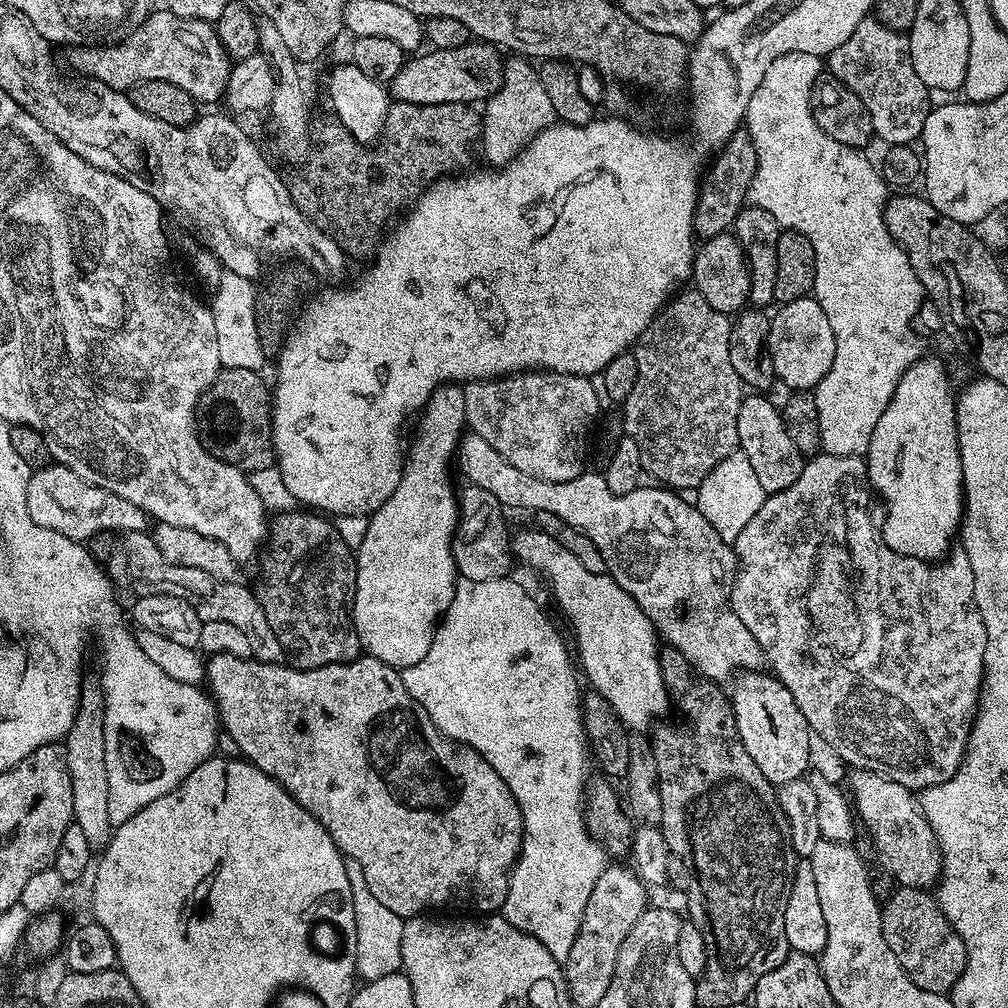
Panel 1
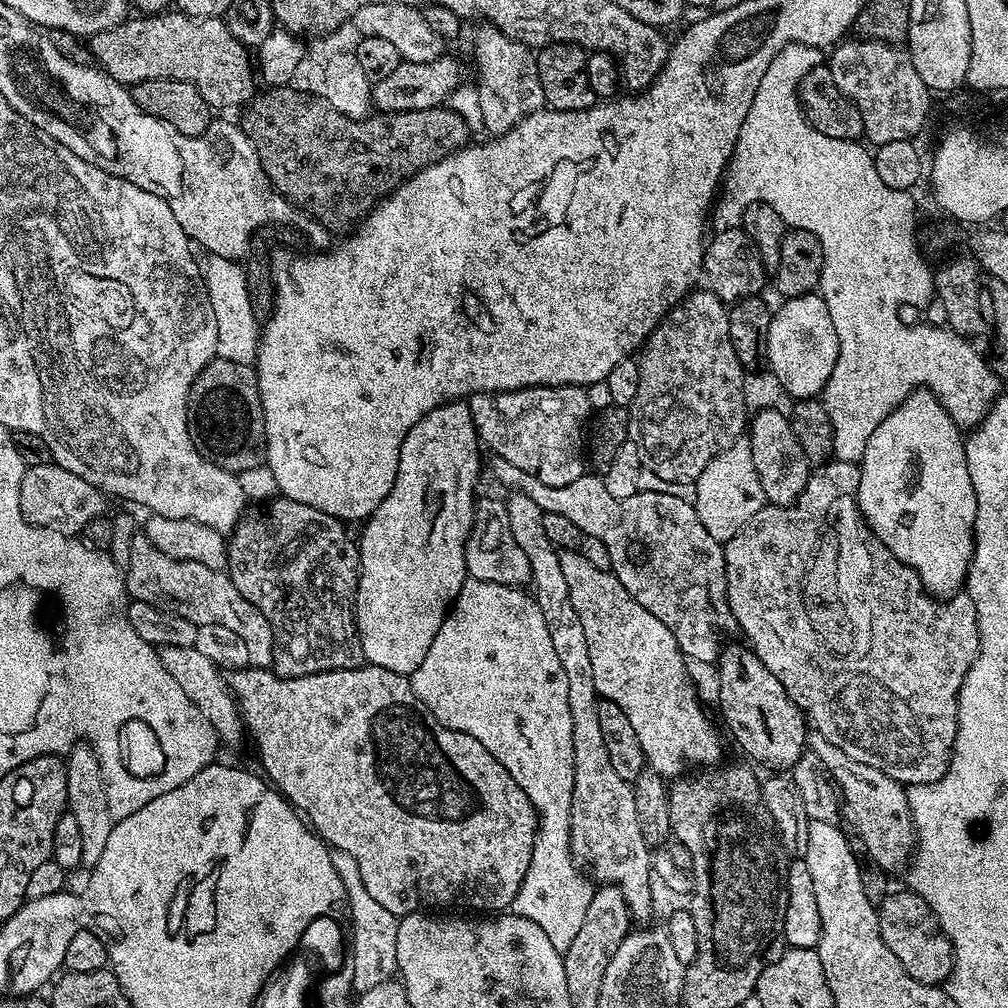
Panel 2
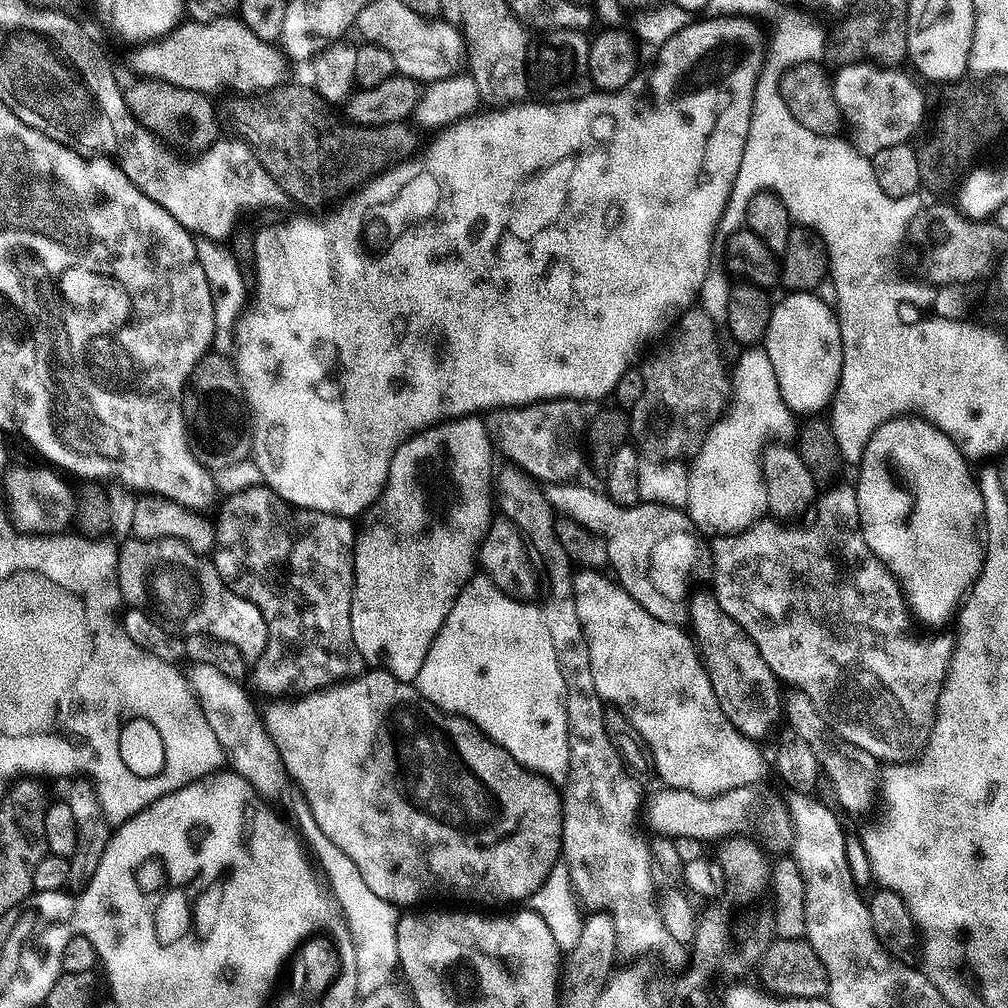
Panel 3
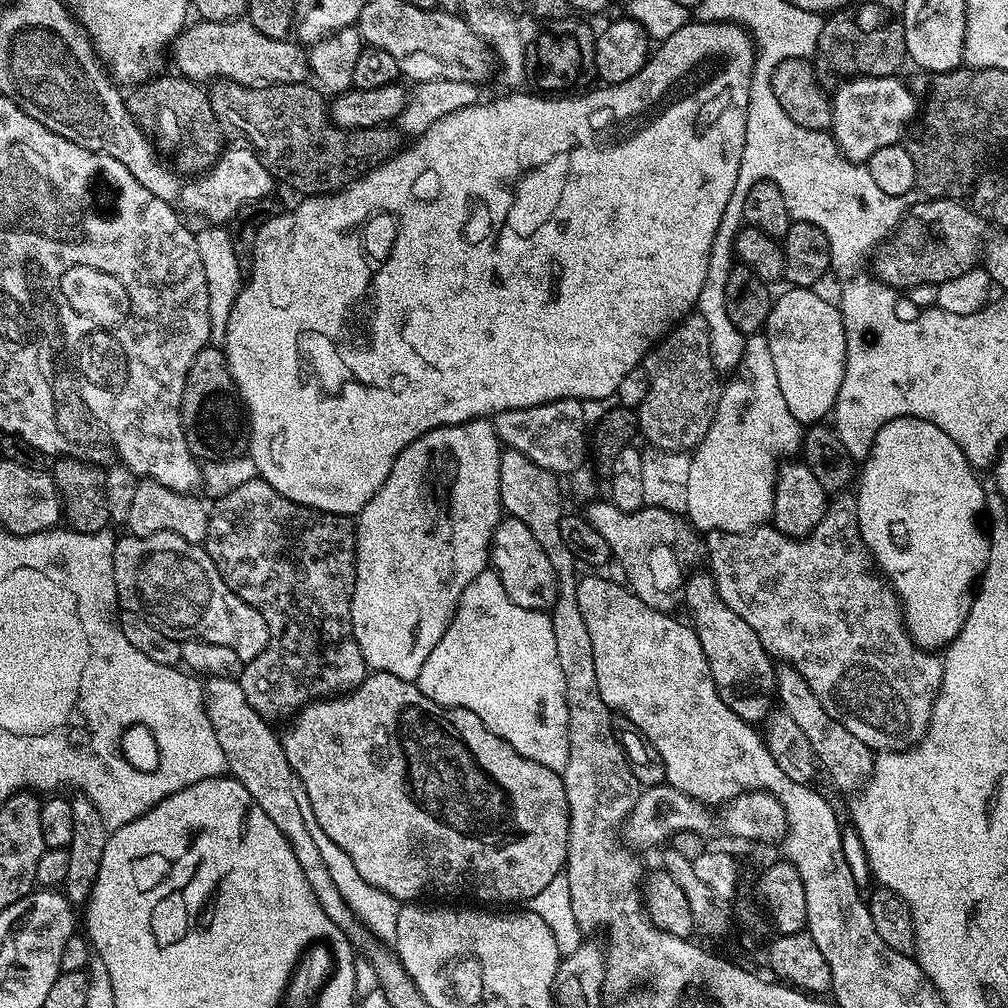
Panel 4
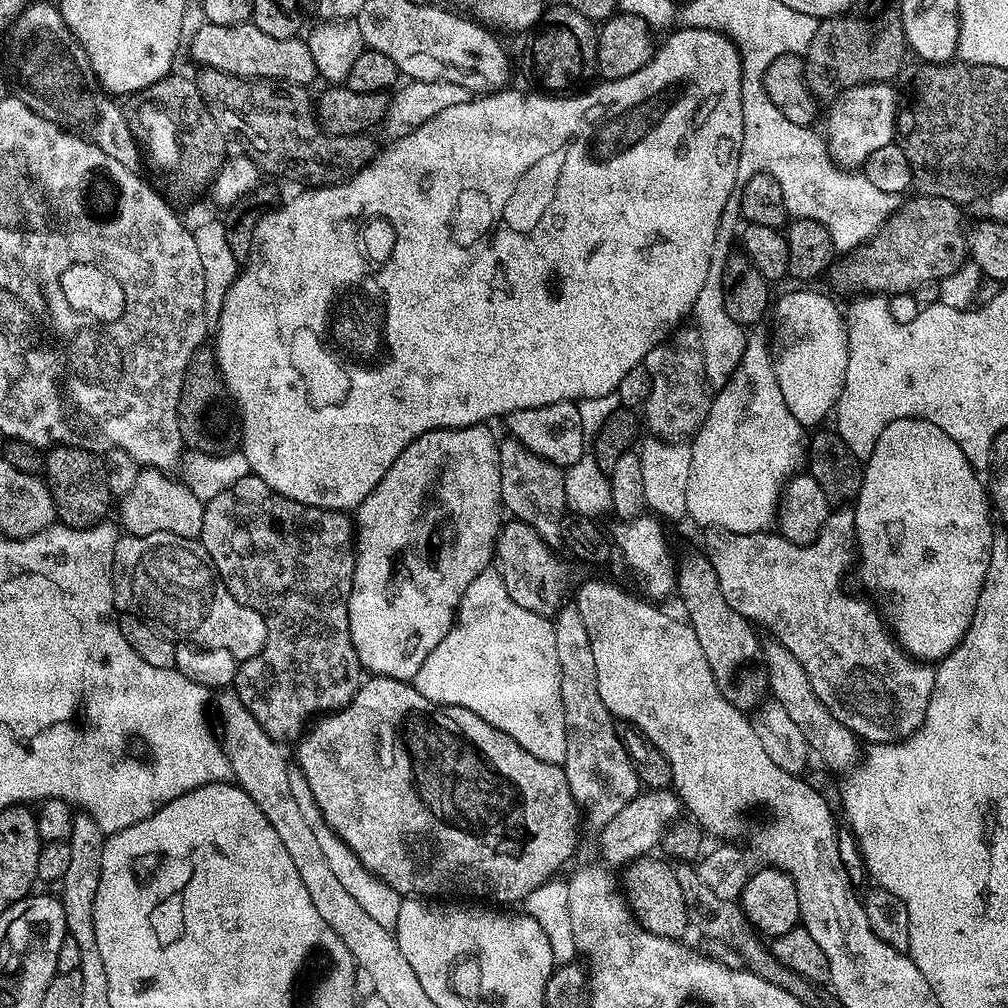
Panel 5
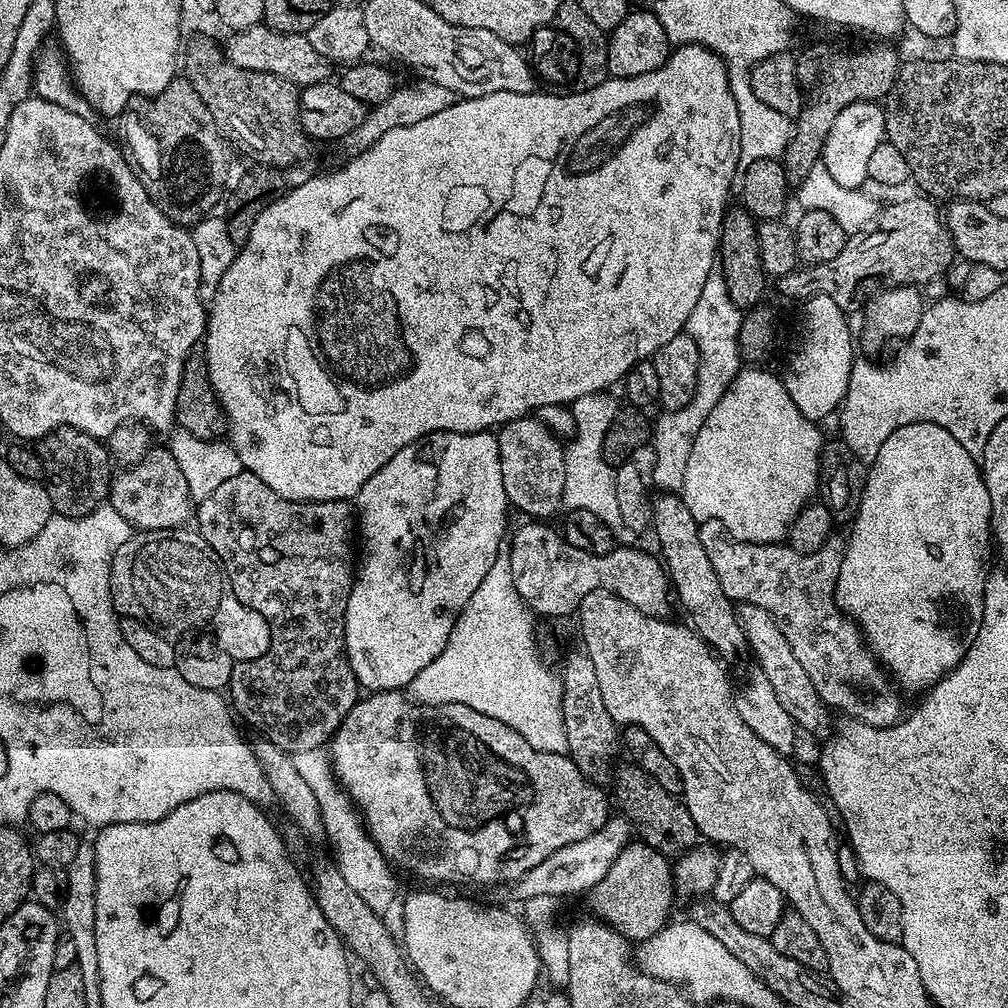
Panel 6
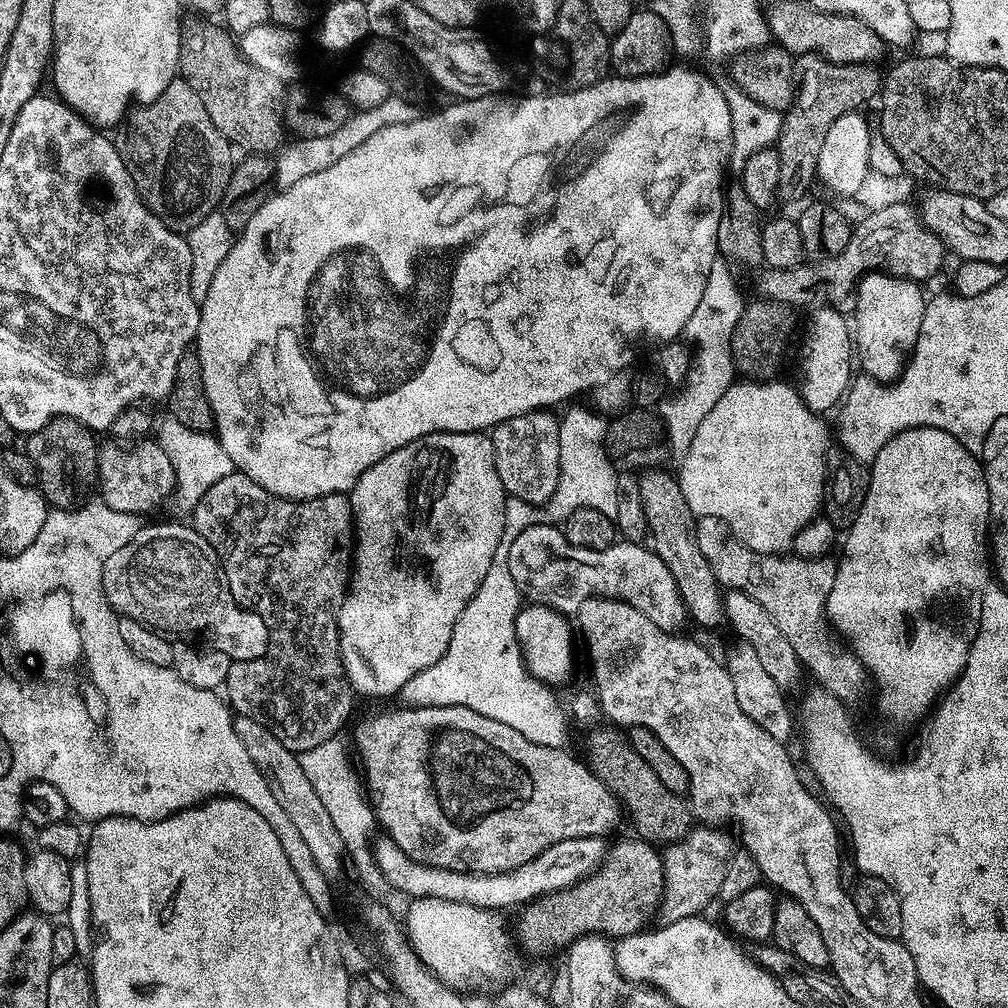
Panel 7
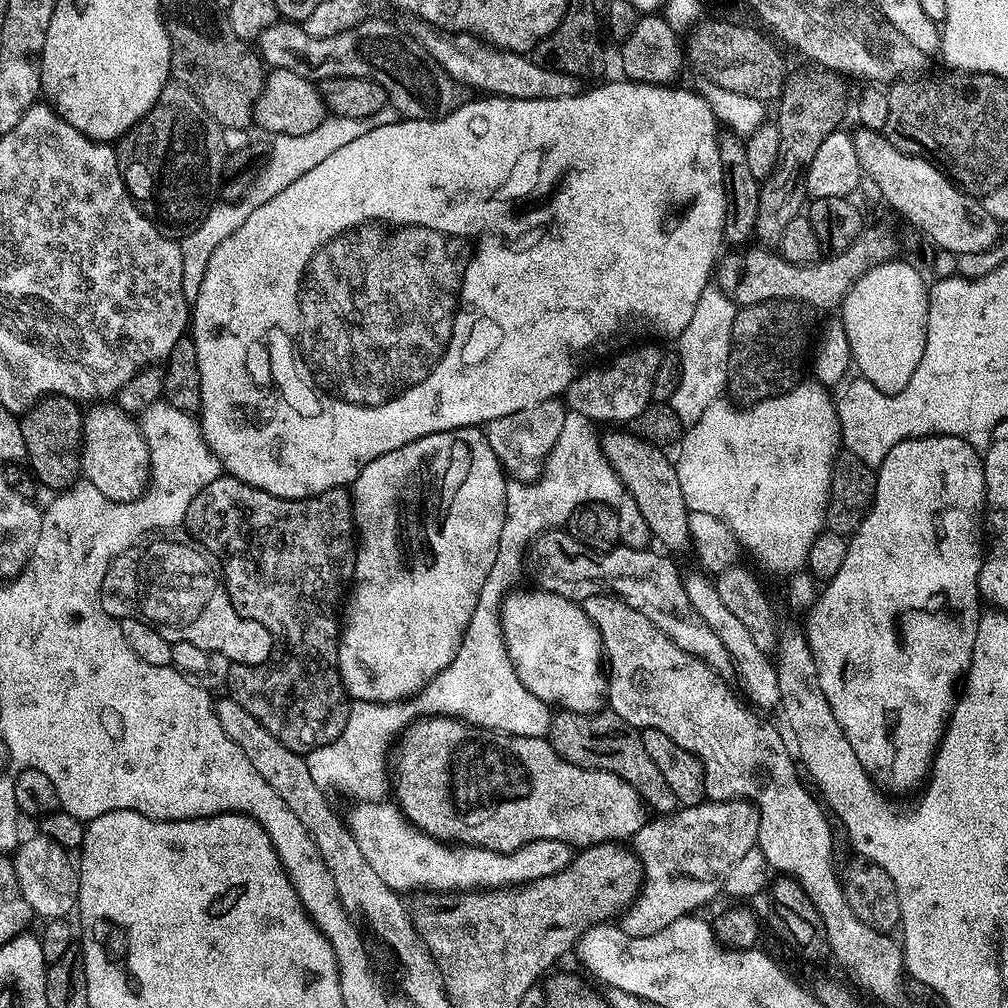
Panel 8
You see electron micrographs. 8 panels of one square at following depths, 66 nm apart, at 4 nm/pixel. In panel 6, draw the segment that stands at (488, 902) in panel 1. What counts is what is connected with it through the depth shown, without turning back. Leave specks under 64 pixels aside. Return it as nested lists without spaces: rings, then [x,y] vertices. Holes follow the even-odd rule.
[[[403,691],[374,692],[357,699],[330,741],[330,760],[334,765],[335,775],[339,783],[346,789],[352,803],[356,805],[371,839],[385,857],[405,864],[416,876],[424,880],[448,880],[453,876],[456,880],[473,880],[476,884],[496,884],[499,880],[515,882],[520,880],[538,862],[554,854],[554,850],[562,850],[562,846],[570,846],[572,842],[582,842],[582,838],[590,838],[610,819],[608,800],[604,797],[605,789],[593,784],[588,777],[578,770],[571,755],[562,752],[539,752],[518,734],[518,730],[510,730],[506,722],[498,722],[498,718],[490,718],[470,706],[461,704],[421,704],[413,702]]]

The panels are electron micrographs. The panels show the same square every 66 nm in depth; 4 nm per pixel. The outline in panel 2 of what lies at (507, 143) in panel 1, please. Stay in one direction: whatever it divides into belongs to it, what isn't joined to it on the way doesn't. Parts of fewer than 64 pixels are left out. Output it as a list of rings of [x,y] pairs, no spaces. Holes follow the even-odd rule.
[[[479,25],[474,36],[474,60],[478,78],[478,102],[481,103],[483,129],[497,136],[508,132],[520,120],[545,107],[545,94],[538,80],[533,51],[522,43],[502,34],[492,25]]]

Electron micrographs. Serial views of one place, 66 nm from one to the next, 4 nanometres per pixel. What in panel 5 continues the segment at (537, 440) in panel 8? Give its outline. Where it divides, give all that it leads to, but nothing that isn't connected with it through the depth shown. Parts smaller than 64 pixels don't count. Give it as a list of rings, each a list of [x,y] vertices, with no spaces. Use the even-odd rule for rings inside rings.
[[[503,439],[498,446],[501,503],[511,517],[529,524],[547,544],[559,545],[564,535],[564,518],[568,512],[565,471],[533,453],[519,440],[507,439]]]

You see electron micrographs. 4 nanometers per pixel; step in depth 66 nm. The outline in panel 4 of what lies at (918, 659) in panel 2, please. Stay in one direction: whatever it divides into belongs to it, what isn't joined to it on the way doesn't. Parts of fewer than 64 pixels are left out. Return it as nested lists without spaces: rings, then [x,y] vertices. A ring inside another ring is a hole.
[[[837,495],[824,511],[822,522],[818,522],[810,538],[807,539],[788,537],[773,526],[761,526],[751,528],[749,532],[709,532],[706,540],[708,540],[709,564],[707,567],[716,580],[718,594],[722,594],[722,602],[726,602],[726,606],[730,606],[730,610],[734,610],[734,614],[738,614],[738,618],[745,620],[756,631],[769,656],[783,662],[787,667],[796,668],[798,674],[802,674],[802,678],[806,680],[806,686],[810,686],[810,690],[814,690],[814,698],[818,698],[818,702],[822,702],[826,714],[830,714],[830,718],[834,718],[834,722],[838,722],[850,734],[854,734],[854,738],[858,738],[867,748],[871,748],[877,753],[905,752],[906,749],[915,748],[919,744],[926,734],[928,723],[932,717],[932,703],[936,701],[936,695],[940,689],[944,661],[935,651],[922,649],[909,640],[904,626],[904,613],[900,606],[899,596],[883,579],[876,580],[877,573],[875,571],[868,572],[870,557],[868,547],[864,545],[864,540],[860,537],[855,495]]]

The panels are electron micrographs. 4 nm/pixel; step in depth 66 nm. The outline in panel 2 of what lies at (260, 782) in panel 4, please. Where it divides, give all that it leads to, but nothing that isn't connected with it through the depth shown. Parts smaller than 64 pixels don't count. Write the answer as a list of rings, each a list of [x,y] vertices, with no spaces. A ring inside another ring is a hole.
[[[162,646],[159,650],[162,666],[186,690],[186,698],[194,702],[210,722],[210,726],[216,731],[217,741],[224,744],[240,744],[246,740],[246,729],[240,705],[236,703],[236,697],[228,688],[225,673],[210,658],[197,650],[194,646]]]

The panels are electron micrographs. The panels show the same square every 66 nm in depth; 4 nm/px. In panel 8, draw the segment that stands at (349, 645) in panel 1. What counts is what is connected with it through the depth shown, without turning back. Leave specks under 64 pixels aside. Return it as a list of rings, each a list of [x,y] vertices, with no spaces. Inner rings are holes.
[[[221,474],[214,482],[210,482],[210,486],[206,486],[206,490],[202,490],[202,494],[198,494],[198,498],[194,498],[194,502],[190,502],[190,510],[186,510],[183,527],[198,542],[202,542],[202,546],[209,548],[220,559],[220,565],[224,571],[224,585],[230,594],[232,605],[239,610],[241,616],[257,620],[259,624],[266,626],[266,630],[270,630],[274,641],[274,651],[267,662],[251,665],[245,671],[248,672],[245,676],[229,675],[226,688],[227,691],[232,691],[229,692],[231,699],[236,700],[238,706],[242,706],[242,710],[246,710],[246,714],[254,714],[254,718],[258,718],[258,722],[262,726],[266,726],[266,730],[270,730],[270,734],[274,734],[274,738],[278,738],[278,742],[282,742],[290,750],[307,754],[316,748],[334,742],[334,738],[338,738],[338,734],[342,734],[342,730],[346,726],[350,703],[348,691],[344,689],[344,683],[340,677],[340,659],[338,658],[340,649],[338,641],[341,630],[341,625],[338,623],[338,609],[345,599],[346,589],[353,581],[352,575],[356,569],[356,545],[358,543],[356,523],[352,521],[352,498],[349,489],[347,487],[331,488],[317,496],[291,500],[290,498],[278,498],[266,490],[258,490],[246,482],[236,480],[227,474]]]

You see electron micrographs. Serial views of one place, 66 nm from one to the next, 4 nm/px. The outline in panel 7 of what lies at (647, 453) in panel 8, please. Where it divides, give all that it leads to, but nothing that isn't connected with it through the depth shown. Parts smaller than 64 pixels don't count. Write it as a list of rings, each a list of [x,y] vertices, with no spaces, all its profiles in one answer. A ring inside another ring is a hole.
[[[648,472],[639,477],[642,506],[646,510],[648,535],[650,544],[666,562],[670,574],[674,574],[674,582],[680,591],[682,602],[688,608],[689,617],[697,620],[704,628],[716,628],[725,623],[722,589],[716,583],[714,570],[710,570],[710,562],[698,550],[696,537],[697,517],[692,515],[690,506],[686,506],[686,498],[682,498],[680,481],[668,472]]]

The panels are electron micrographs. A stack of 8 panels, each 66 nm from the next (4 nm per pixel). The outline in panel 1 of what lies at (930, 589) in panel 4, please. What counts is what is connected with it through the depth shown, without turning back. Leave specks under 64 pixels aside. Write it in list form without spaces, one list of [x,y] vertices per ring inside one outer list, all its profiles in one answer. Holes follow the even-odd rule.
[[[917,358],[902,374],[890,406],[882,410],[882,418],[874,426],[866,453],[868,482],[871,491],[884,499],[882,539],[890,550],[903,556],[929,562],[943,560],[964,519],[956,401],[943,362]]]

